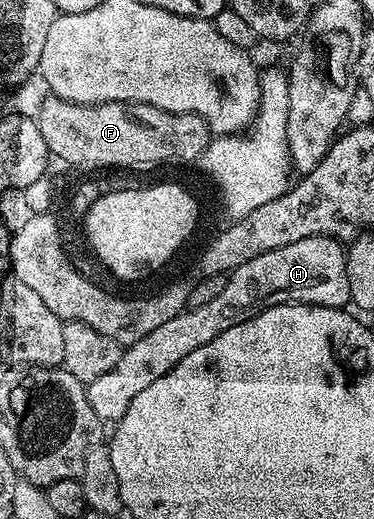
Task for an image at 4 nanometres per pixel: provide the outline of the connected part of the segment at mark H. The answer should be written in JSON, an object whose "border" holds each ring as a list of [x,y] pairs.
{"border":[[[335,236],[302,238],[298,242],[290,242],[290,246],[258,254],[258,258],[250,258],[250,262],[242,262],[242,266],[232,269],[223,291],[206,306],[187,307],[170,318],[170,322],[162,322],[162,326],[146,334],[146,338],[138,338],[138,342],[127,345],[121,351],[114,370],[102,374],[102,378],[94,378],[94,382],[86,385],[88,401],[102,422],[115,422],[126,414],[130,402],[134,402],[134,398],[138,398],[146,386],[158,382],[162,374],[174,370],[174,366],[178,366],[186,354],[198,350],[198,346],[206,346],[206,342],[214,342],[218,334],[226,334],[230,326],[238,326],[238,322],[246,322],[259,312],[279,304],[344,308],[349,301],[346,248]]]}

